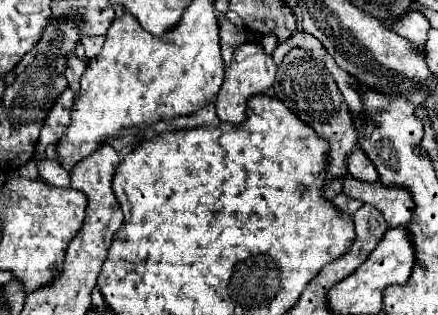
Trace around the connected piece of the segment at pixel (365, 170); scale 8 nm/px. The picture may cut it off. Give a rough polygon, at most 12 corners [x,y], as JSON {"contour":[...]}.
{"contour":[[353,149],[347,167],[351,177],[377,181],[377,171],[361,149]]}

